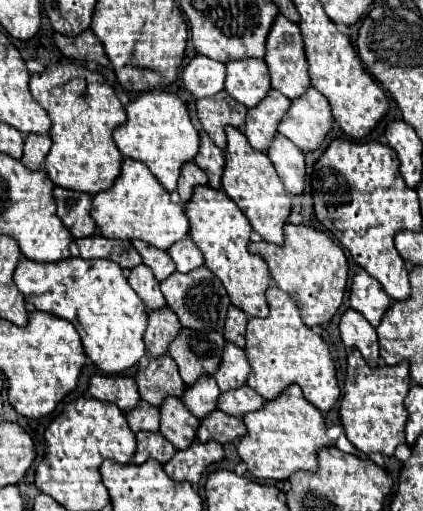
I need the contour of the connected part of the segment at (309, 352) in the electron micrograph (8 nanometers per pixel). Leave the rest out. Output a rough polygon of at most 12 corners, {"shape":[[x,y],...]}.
{"shape":[[269,287],[249,319],[249,387],[271,401],[295,383],[329,413],[341,389],[327,343]]}

